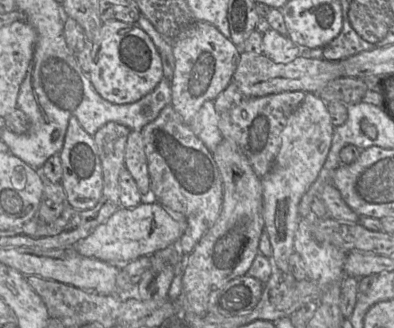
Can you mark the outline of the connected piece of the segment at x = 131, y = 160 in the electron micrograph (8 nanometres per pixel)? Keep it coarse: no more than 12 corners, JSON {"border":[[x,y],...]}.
{"border":[[131,130],[125,167],[142,195],[150,177],[141,131]]}

